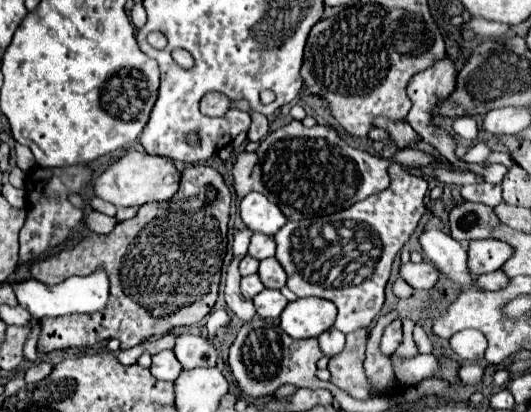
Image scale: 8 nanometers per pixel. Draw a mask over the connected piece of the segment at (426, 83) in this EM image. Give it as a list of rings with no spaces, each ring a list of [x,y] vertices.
[[[444,58],[444,60],[436,62],[430,70],[424,70],[424,72],[416,74],[408,84],[408,96],[412,100],[412,108],[410,108],[408,116],[406,116],[406,122],[420,134],[420,138],[424,142],[432,144],[450,164],[456,166],[458,164],[458,158],[454,154],[456,138],[450,132],[446,132],[444,128],[434,124],[434,110],[454,92],[454,78],[456,78],[456,74],[454,74],[454,64],[450,62],[450,58]]]

